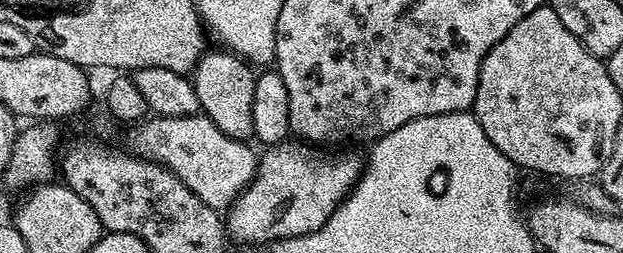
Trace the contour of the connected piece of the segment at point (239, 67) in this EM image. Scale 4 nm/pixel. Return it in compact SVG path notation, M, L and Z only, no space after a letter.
M230 51L207 52L193 72L192 82L203 114L230 138L244 141L252 134L255 78L253 68L243 58Z

